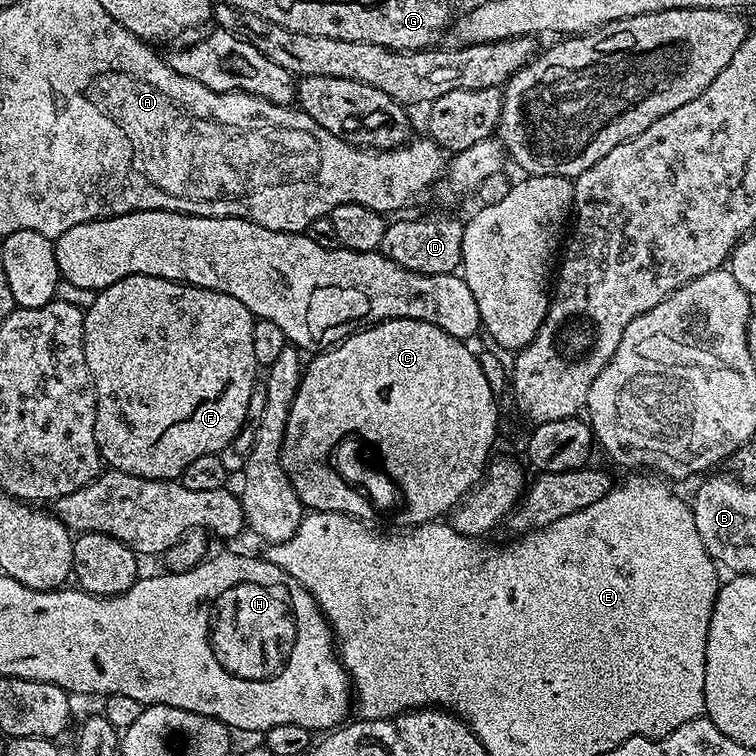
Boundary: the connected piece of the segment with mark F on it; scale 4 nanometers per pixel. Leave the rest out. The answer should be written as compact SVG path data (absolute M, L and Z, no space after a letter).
M127 276L110 286L99 289L94 306L84 309L84 353L86 366L92 375L96 391L96 413L94 414L94 442L98 442L101 461L109 469L141 476L147 480L175 480L194 462L194 458L217 455L248 420L248 407L252 391L258 386L258 365L254 358L254 326L252 312L230 298L230 294L185 284L182 280L167 280L161 276Z

